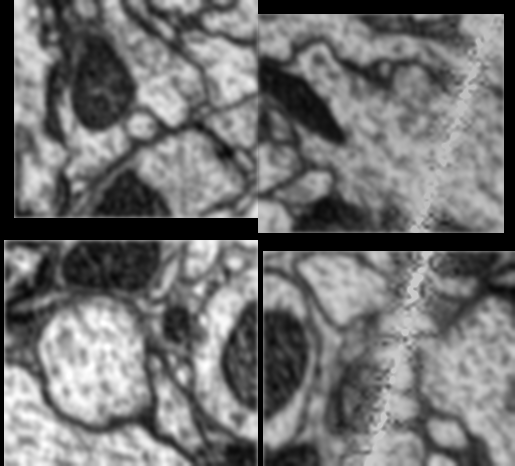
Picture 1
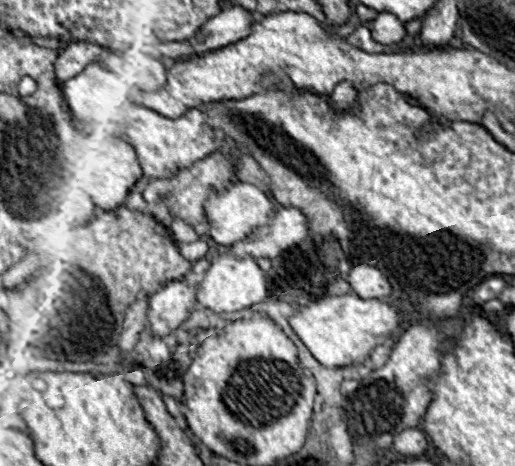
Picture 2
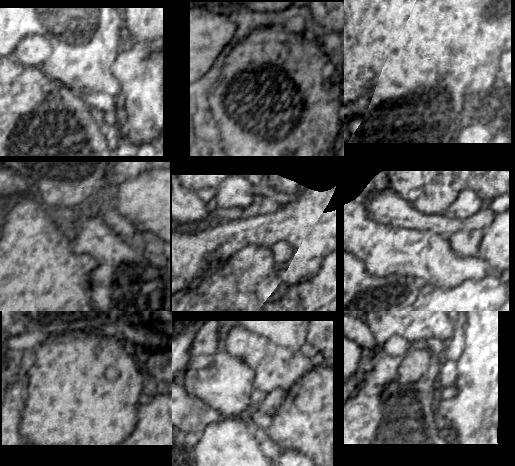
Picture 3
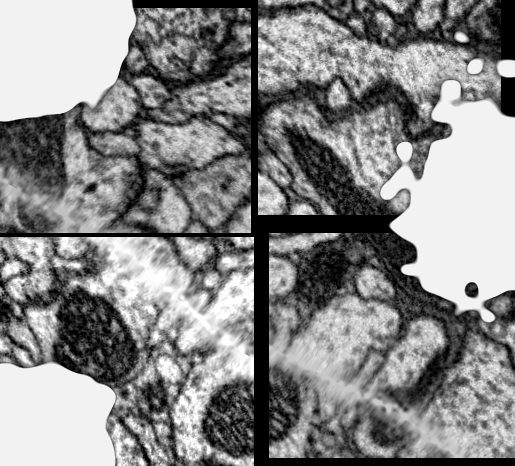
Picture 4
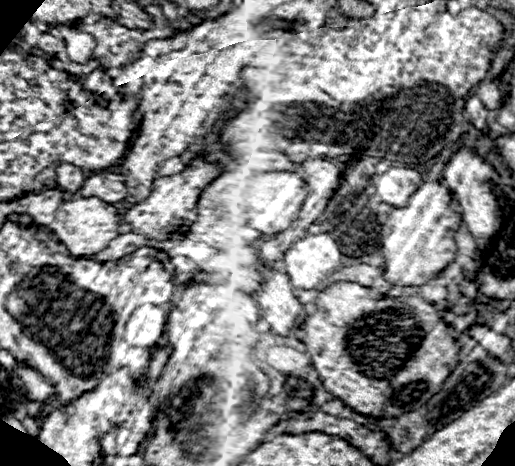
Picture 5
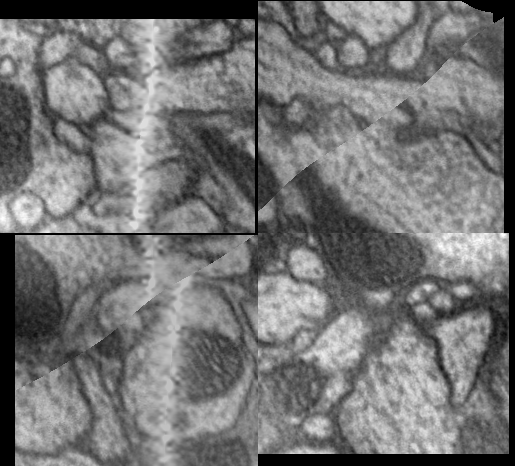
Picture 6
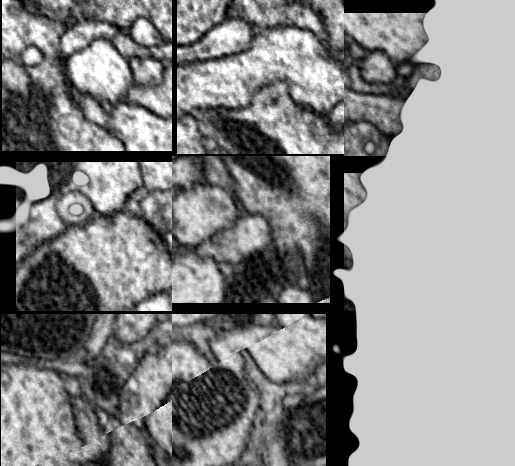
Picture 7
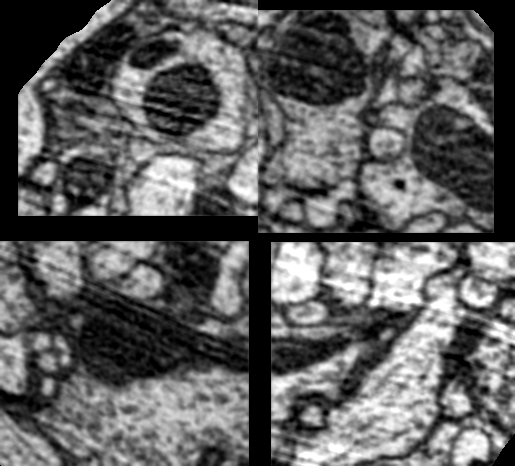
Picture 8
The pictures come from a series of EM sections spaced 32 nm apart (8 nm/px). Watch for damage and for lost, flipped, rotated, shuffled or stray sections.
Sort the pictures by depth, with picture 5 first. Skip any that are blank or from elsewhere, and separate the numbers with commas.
5, 4, 8, 6, 2, 7, 3, 1

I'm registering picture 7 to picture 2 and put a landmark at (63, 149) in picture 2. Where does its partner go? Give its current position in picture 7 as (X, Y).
(59, 122)

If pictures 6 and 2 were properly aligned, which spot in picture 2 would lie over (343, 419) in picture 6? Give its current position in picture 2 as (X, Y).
(433, 429)

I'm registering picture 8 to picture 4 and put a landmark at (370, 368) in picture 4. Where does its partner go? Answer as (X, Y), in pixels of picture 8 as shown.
(116, 202)

